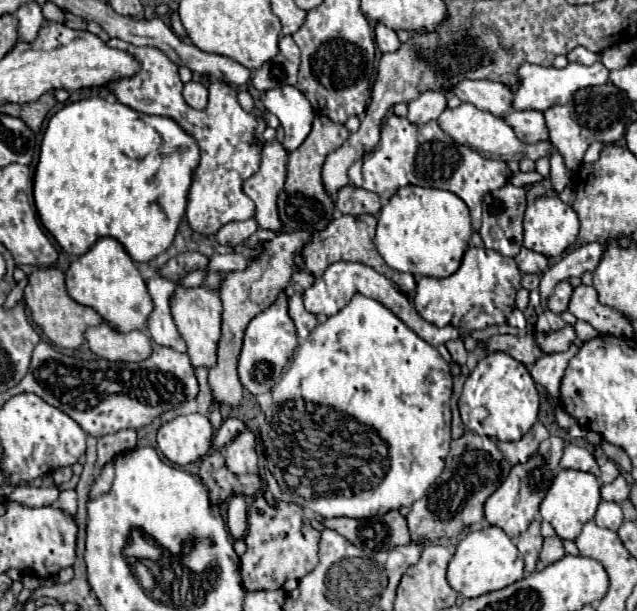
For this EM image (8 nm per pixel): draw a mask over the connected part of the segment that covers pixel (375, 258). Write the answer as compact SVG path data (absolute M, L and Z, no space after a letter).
M360 214L360 216L340 216L336 220L332 220L326 230L322 232L314 232L310 244L306 244L302 248L302 260L304 260L304 270L308 270L314 278L320 278L324 274L324 270L334 264L334 262L360 262L366 264L370 268L374 268L378 274L390 278L392 282L396 282L400 286L402 292L412 292L416 288L416 280L412 274L404 274L398 270L392 270L386 266L386 262L382 260L382 256L378 254L378 250L374 248L374 232L376 232L376 218L372 214Z

